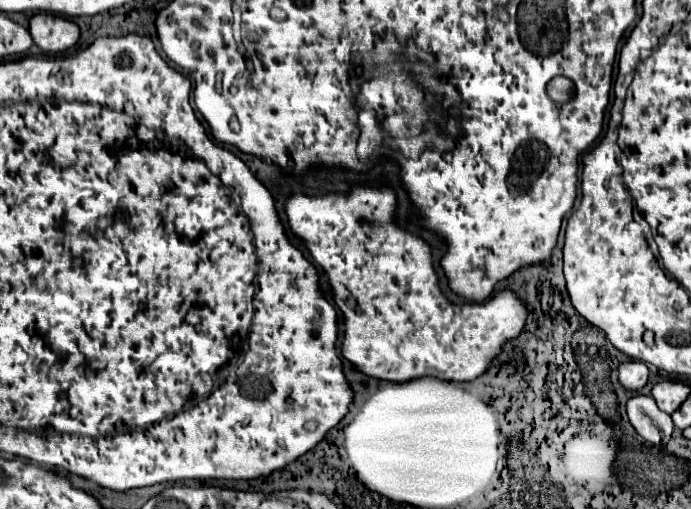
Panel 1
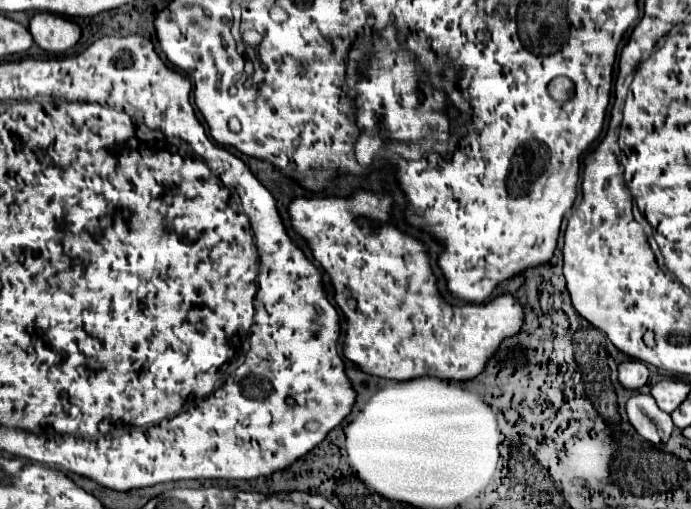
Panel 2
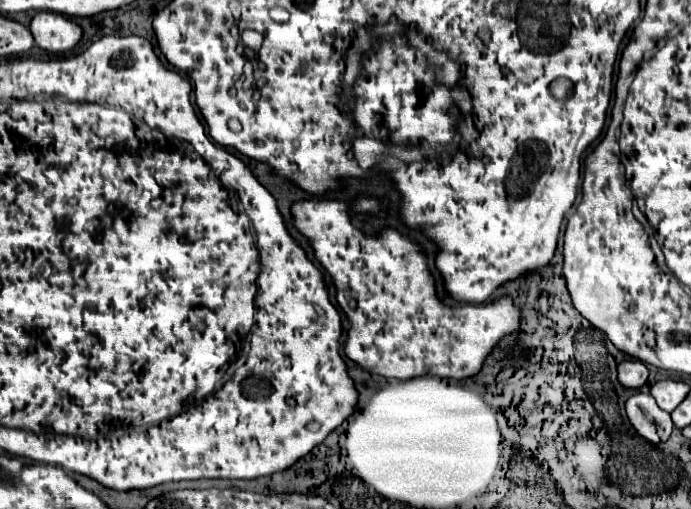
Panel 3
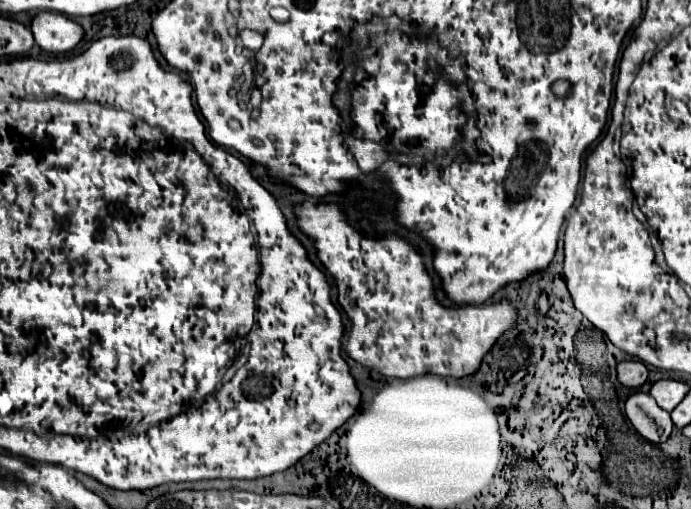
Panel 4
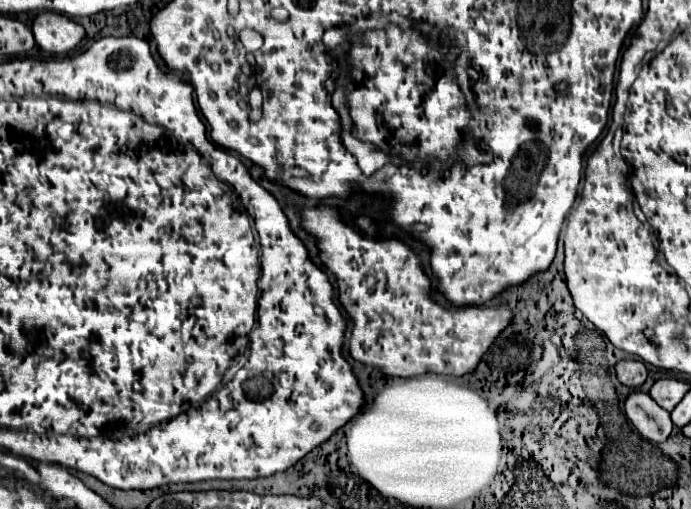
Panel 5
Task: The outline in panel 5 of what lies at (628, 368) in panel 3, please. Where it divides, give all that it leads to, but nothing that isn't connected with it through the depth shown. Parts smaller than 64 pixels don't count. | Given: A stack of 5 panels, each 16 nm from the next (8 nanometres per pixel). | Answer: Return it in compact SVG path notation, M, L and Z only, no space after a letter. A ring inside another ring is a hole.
M622 360L622 362L618 362L616 364L616 374L618 374L618 380L628 388L638 388L648 378L648 370L646 370L644 362L640 362L640 360Z

